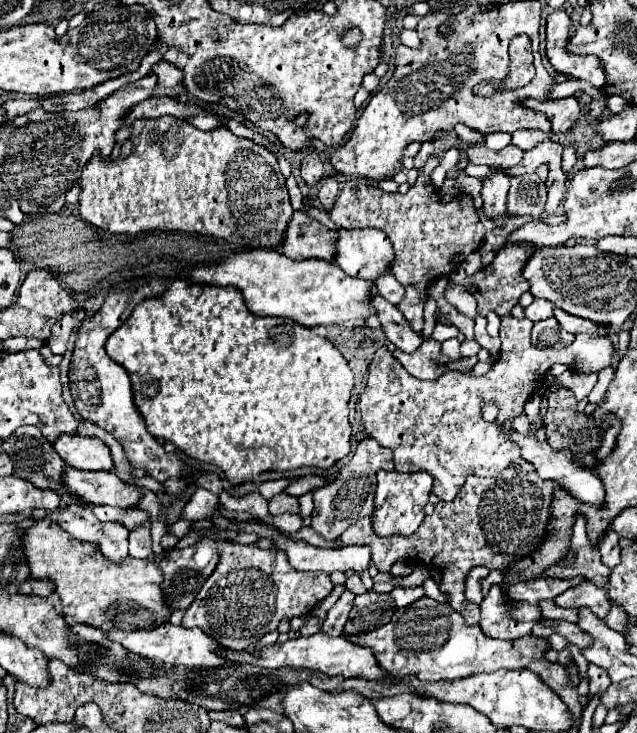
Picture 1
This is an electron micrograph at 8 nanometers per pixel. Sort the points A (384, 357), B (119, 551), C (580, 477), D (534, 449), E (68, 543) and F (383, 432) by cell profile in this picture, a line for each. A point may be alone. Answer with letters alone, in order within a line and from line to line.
A F
B
C D
E

